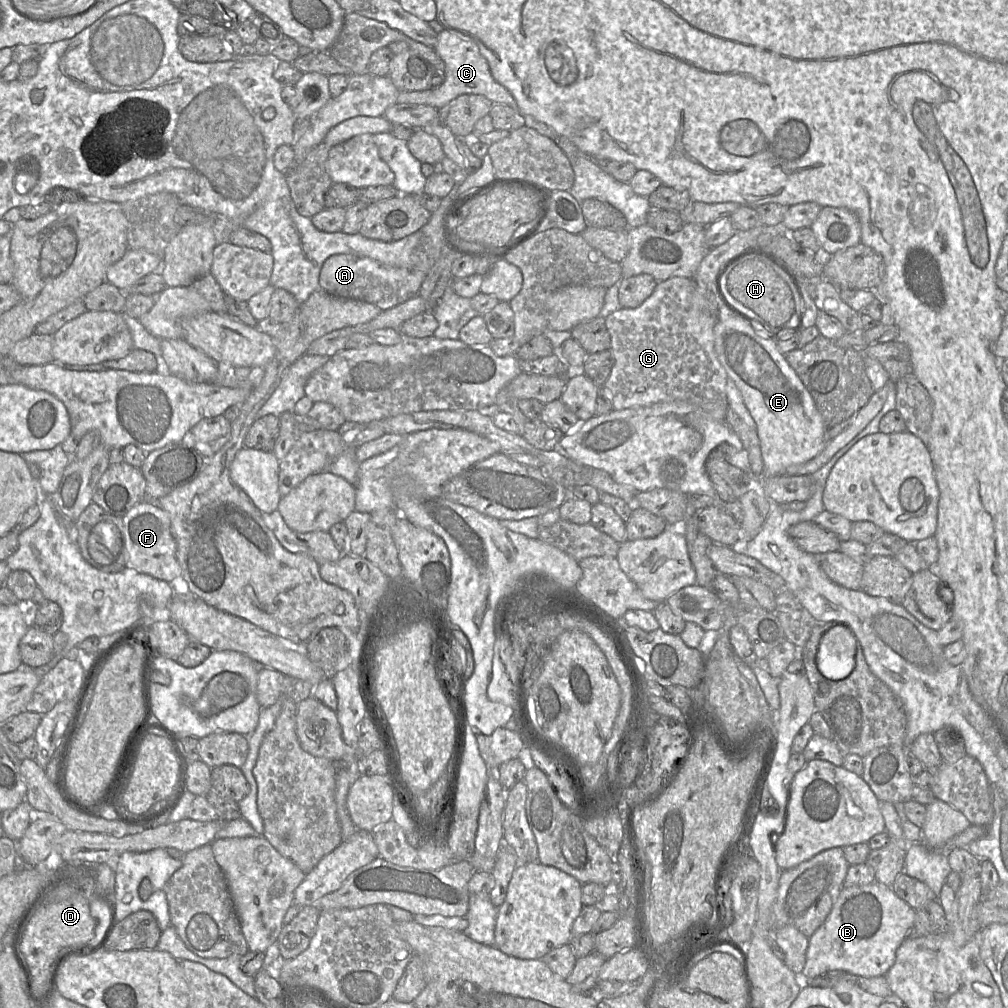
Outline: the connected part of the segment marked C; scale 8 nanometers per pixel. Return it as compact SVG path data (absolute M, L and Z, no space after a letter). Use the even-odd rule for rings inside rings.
M444 29L438 34L435 51L445 64L445 80L439 86L424 91L400 92L397 103L429 105L440 109L454 98L462 94L479 94L485 96L492 103L504 104L518 110L517 103L512 94L492 76L489 64L480 53L478 45L467 38L462 38L455 33Z

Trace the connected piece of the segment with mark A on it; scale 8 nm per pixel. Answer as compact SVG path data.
M489 155L482 159L481 167L466 175L463 183L455 183L451 193L441 199L439 207L431 213L433 215L429 228L424 232L419 247L419 264L412 269L395 268L380 264L370 258L358 257L351 254L336 254L330 256L322 265L319 276L319 289L329 295L360 300L374 304L381 310L392 308L417 295L420 286L432 265L438 259L443 249L442 218L447 205L456 194L462 194L470 189L475 189L493 183L496 180L494 167Z

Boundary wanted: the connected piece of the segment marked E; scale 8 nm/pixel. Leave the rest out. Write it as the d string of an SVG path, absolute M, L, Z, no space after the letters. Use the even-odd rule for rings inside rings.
M719 302L719 318L713 330L715 352L728 378L739 389L744 404L755 422L763 461L762 477L784 476L784 471L788 467L813 459L825 447L828 429L816 409L811 394L779 351L776 338L759 336L742 316Z

